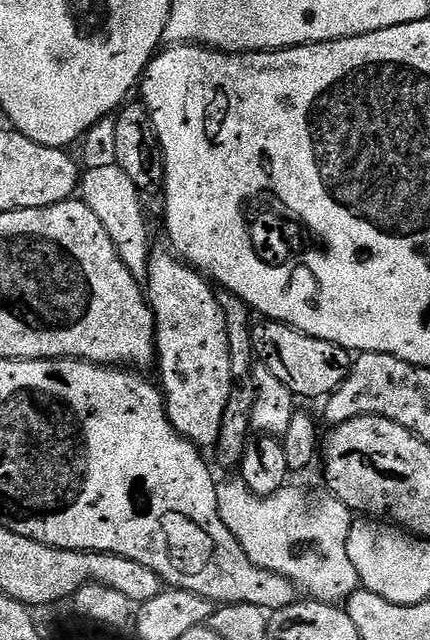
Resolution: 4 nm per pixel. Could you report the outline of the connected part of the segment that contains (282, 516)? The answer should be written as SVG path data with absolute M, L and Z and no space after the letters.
M239 476L229 479L228 482L220 481L217 486L217 508L221 520L225 528L233 532L237 544L241 544L245 556L249 556L253 564L289 579L302 593L303 590L307 593L304 595L308 599L343 604L354 590L360 589L357 568L353 568L353 560L349 560L347 547L353 511L344 502L338 502L334 496L326 497L318 498L315 494L306 494L294 484L288 484L275 494L262 498L254 494Z

